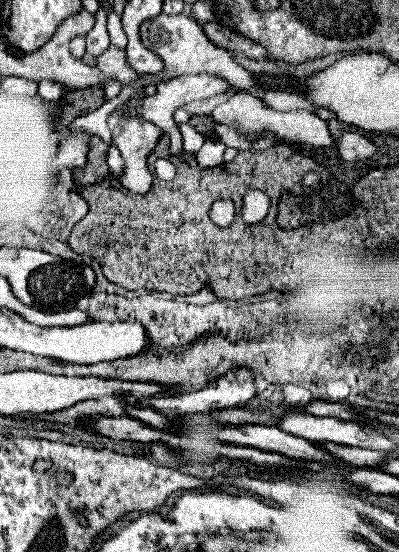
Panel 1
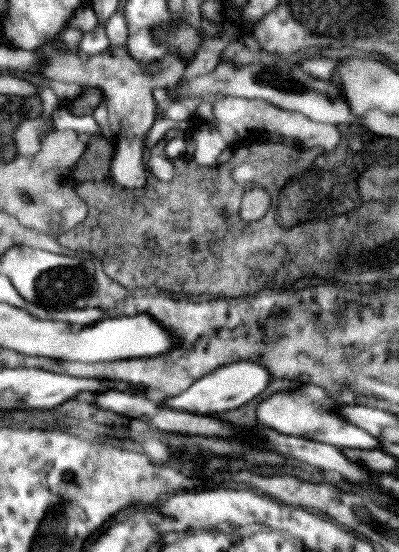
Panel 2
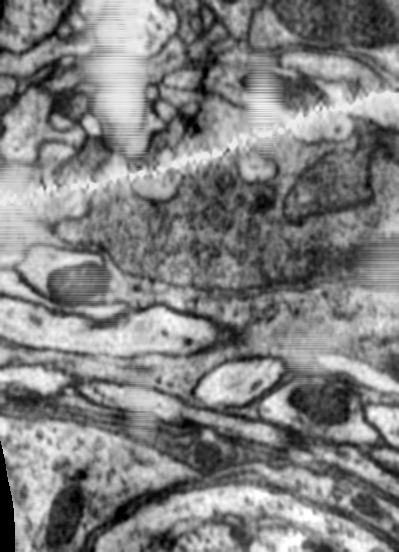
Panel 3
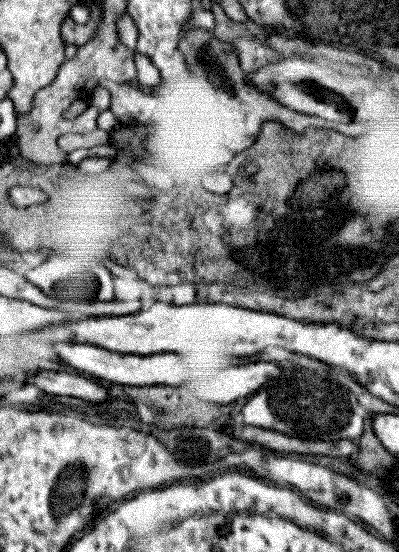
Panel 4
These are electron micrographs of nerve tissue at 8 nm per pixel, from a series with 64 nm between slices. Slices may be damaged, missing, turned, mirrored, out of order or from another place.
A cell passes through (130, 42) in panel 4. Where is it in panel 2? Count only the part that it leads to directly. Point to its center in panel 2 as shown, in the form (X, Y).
(117, 32)

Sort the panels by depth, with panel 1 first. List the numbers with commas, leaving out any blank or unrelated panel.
1, 2, 3, 4

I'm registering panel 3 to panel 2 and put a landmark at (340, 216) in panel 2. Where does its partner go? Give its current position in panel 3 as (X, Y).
(350, 213)

